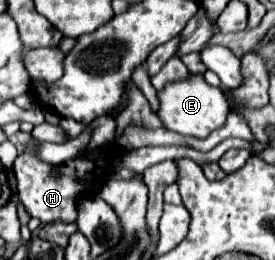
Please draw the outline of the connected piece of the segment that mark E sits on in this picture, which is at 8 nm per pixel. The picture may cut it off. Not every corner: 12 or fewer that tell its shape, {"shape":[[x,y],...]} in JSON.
{"shape":[[203,75],[167,83],[159,93],[165,129],[207,137],[229,103]]}

